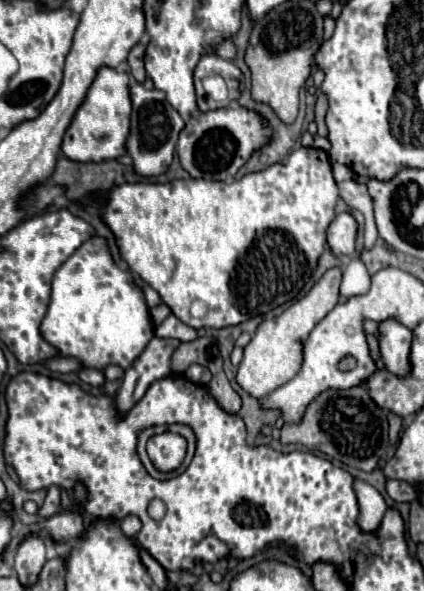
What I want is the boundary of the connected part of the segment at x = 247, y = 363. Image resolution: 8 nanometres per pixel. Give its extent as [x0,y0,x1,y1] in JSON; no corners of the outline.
[238,268,342,398]

